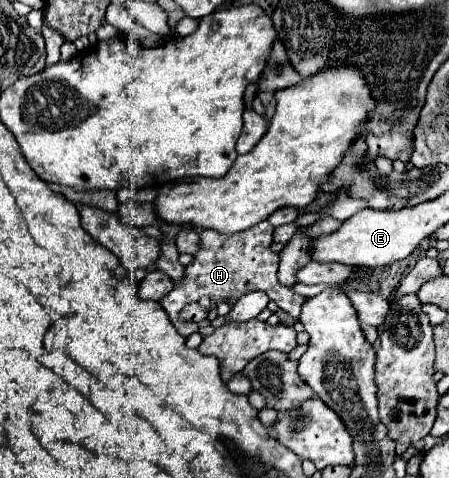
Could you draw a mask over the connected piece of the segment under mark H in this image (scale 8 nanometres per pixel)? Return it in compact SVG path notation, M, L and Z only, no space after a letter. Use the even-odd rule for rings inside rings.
M263 220L257 226L237 232L237 234L221 234L217 230L203 230L201 232L201 246L197 254L193 256L193 262L185 268L185 276L175 284L169 296L165 296L159 304L165 308L165 312L171 318L171 324L177 328L177 332L187 338L197 330L195 322L183 322L179 320L179 312L185 304L197 302L202 296L209 296L213 302L229 302L231 306L245 296L247 292L255 290L265 290L269 300L277 302L281 310L285 310L289 316L299 316L303 296L295 294L291 288L283 286L277 280L277 262L279 256L271 252L271 242L273 242L273 226Z

